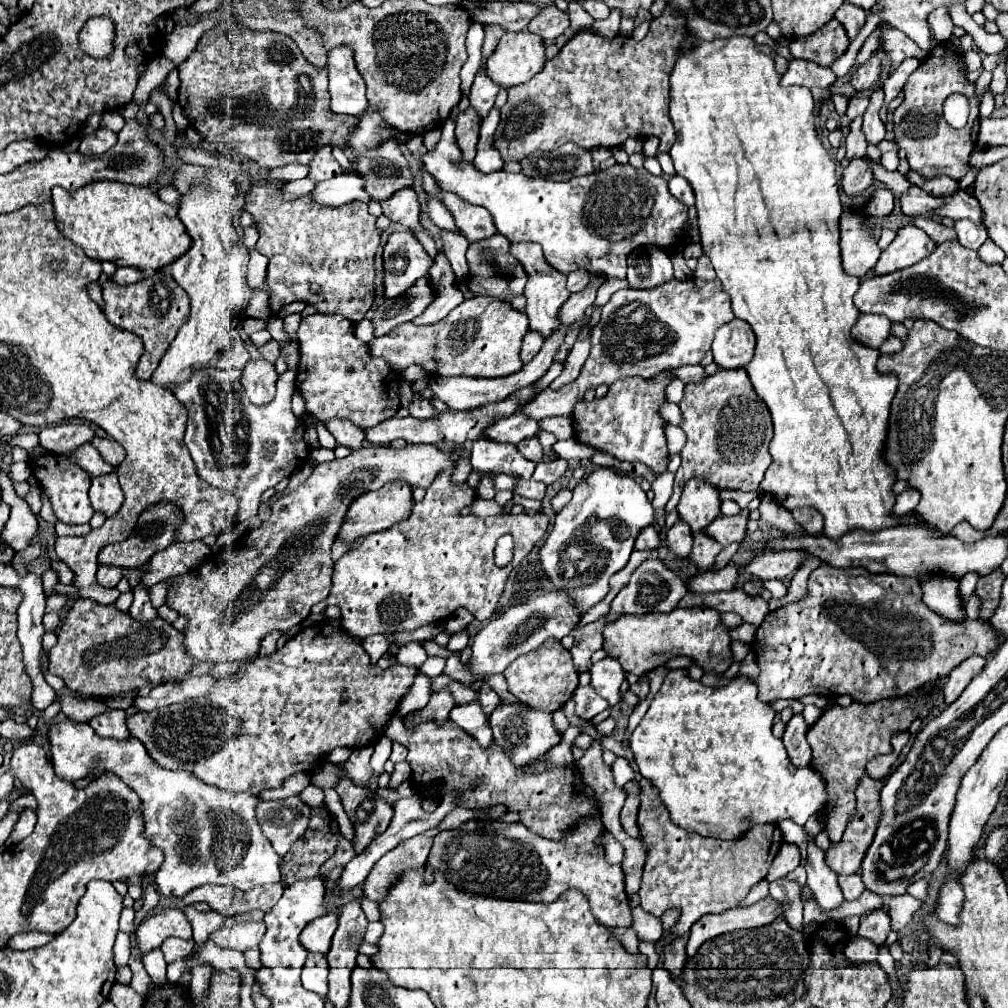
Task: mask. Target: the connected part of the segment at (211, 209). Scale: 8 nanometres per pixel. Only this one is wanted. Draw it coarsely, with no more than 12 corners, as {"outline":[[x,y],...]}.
{"outline":[[219,193],[179,199],[193,239],[171,275],[191,315],[153,383],[245,369],[230,331],[251,299],[249,251]]}

